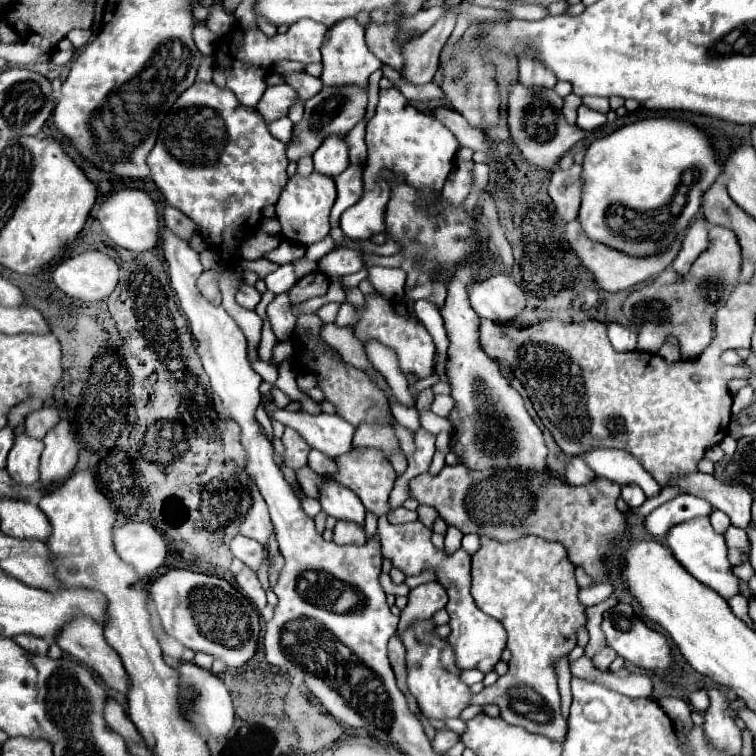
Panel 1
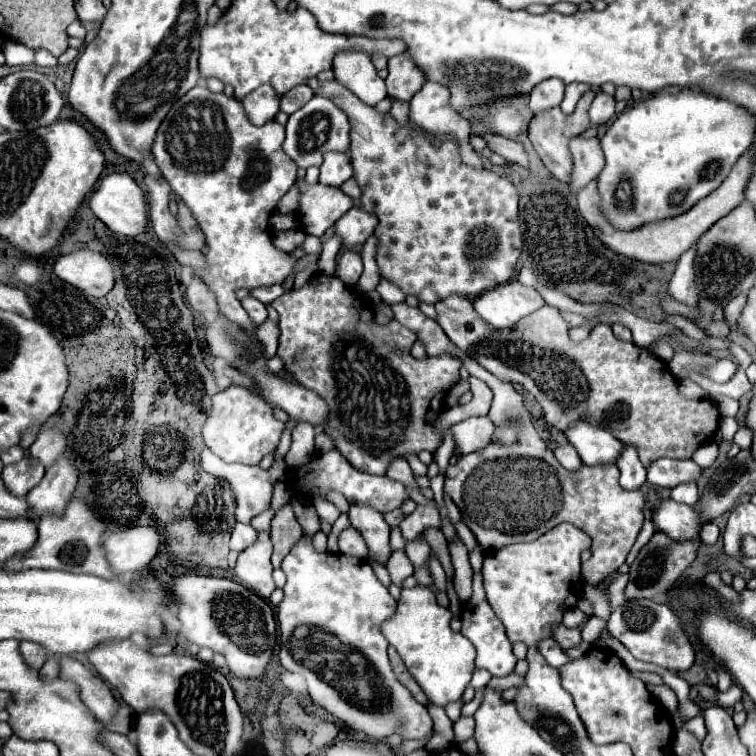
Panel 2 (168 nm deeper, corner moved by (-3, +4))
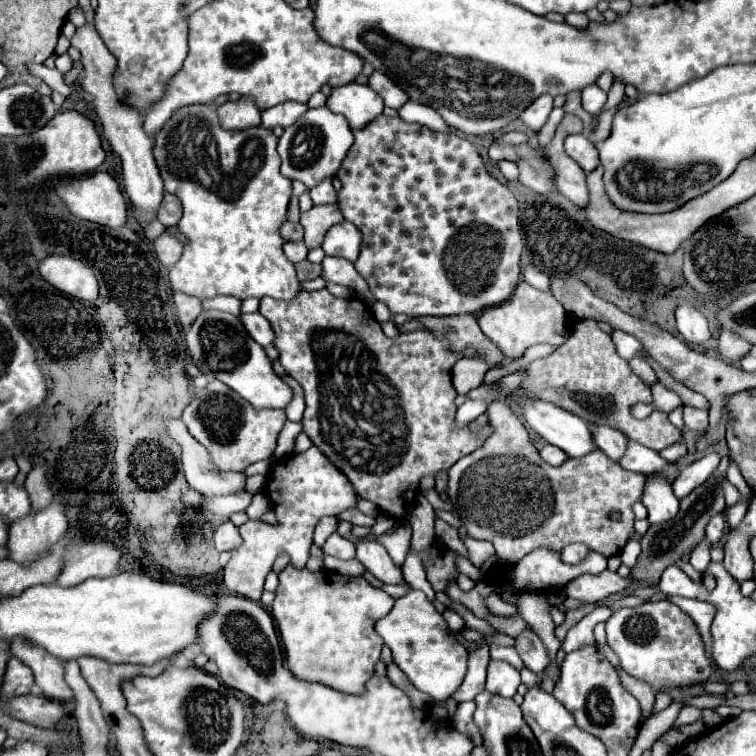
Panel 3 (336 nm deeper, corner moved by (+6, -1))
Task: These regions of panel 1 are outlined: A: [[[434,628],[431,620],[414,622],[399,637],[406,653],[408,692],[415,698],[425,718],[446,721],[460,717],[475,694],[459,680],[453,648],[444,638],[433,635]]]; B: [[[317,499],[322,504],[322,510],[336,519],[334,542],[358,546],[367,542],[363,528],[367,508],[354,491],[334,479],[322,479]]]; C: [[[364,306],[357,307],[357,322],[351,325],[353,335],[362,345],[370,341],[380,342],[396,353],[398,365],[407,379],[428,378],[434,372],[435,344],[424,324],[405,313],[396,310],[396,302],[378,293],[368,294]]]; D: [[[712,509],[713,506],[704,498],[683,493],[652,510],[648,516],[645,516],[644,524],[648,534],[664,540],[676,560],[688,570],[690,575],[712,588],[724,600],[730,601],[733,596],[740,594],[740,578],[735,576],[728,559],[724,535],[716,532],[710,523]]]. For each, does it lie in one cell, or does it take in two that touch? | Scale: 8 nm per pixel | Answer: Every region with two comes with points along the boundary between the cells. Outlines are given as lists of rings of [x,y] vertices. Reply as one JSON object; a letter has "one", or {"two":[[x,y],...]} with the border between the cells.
{"A":"one","B":{"two":[[336,521],[338,519],[345,519],[362,525]]},"C":"one","D":{"two":[[708,517],[699,516],[679,522],[665,535],[664,539]]}}

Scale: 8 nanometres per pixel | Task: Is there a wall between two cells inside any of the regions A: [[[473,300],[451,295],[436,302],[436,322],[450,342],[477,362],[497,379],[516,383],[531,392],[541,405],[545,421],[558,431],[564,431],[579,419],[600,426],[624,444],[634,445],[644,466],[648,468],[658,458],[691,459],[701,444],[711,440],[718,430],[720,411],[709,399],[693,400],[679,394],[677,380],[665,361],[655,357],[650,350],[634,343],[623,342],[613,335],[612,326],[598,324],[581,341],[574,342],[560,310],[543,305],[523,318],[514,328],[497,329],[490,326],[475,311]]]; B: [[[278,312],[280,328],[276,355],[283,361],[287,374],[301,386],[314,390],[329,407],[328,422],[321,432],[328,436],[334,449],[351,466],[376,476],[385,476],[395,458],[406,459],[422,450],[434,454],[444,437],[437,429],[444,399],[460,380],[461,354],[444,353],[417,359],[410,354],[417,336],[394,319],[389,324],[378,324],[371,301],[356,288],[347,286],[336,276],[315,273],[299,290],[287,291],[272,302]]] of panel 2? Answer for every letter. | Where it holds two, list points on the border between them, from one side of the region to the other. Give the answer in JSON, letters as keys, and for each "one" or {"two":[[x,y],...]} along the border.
{"A":"one","B":"one"}

